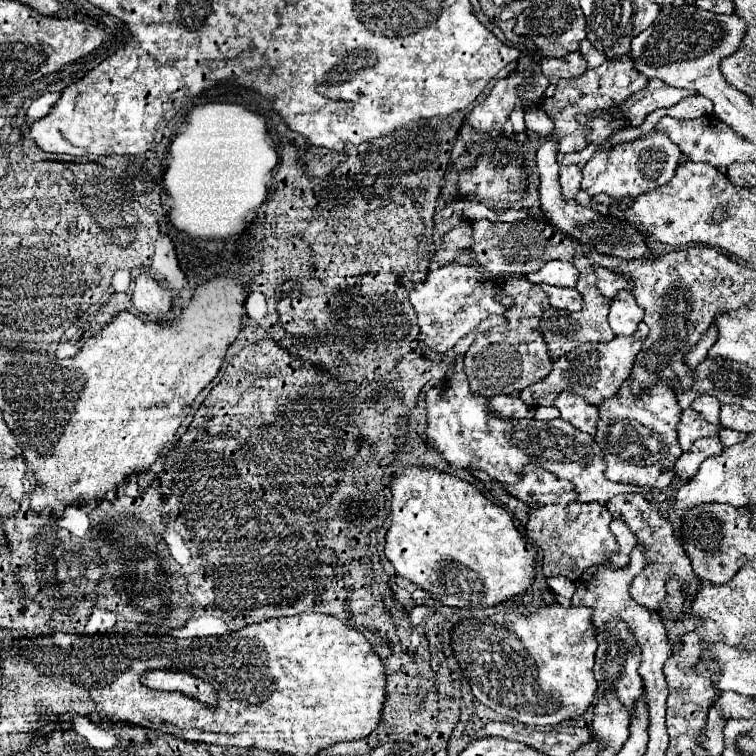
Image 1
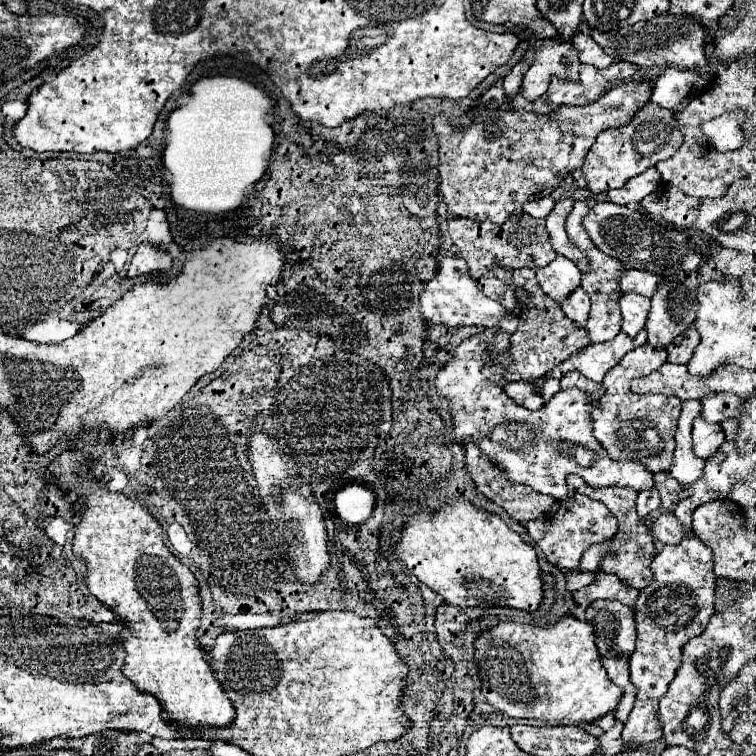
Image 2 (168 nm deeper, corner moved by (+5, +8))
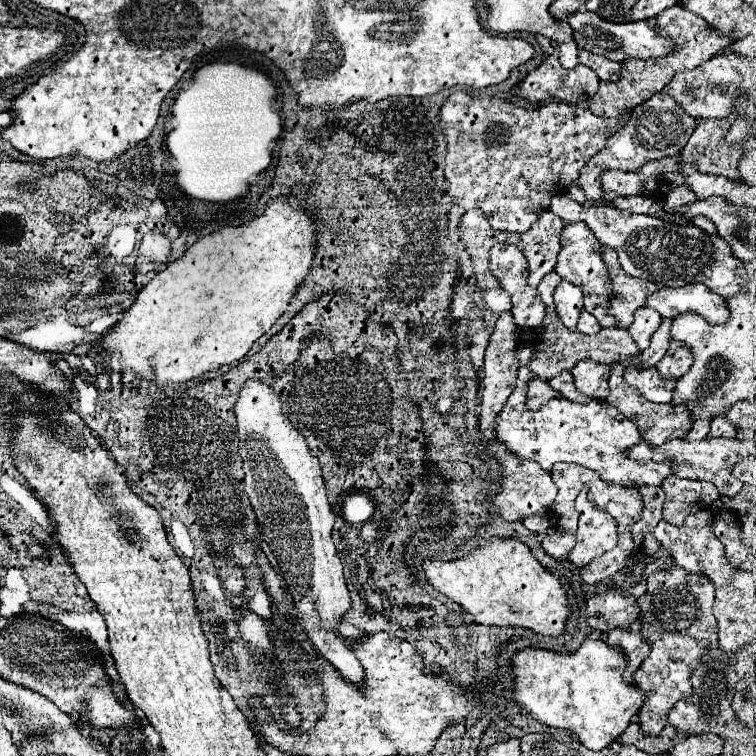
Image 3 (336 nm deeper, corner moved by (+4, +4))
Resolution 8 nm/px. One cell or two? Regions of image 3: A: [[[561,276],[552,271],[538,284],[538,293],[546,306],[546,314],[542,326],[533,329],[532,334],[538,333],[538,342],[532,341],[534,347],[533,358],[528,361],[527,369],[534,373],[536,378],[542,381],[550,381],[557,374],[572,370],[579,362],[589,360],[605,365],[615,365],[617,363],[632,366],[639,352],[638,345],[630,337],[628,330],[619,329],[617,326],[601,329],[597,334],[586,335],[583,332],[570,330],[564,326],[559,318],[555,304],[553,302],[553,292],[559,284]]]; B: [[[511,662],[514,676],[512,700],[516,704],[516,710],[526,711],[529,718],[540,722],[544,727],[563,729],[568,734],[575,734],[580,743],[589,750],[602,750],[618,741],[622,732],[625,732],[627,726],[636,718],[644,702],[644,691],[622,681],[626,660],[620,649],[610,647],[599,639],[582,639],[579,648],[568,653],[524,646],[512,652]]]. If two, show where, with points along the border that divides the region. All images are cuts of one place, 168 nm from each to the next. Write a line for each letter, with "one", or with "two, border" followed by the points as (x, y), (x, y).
A: one
B: one

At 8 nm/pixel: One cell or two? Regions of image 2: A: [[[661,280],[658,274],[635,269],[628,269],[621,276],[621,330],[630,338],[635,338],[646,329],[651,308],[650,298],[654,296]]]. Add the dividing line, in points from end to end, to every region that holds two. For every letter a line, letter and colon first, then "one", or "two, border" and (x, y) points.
A: two, border (622, 293), (633, 291), (645, 295), (649, 299)

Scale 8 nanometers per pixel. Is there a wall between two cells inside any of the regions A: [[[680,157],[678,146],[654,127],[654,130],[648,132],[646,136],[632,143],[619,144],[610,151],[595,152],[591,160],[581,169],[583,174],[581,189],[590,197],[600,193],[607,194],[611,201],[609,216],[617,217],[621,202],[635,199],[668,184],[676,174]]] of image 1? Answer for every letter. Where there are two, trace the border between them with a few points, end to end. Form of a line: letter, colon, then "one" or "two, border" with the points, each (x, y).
A: one

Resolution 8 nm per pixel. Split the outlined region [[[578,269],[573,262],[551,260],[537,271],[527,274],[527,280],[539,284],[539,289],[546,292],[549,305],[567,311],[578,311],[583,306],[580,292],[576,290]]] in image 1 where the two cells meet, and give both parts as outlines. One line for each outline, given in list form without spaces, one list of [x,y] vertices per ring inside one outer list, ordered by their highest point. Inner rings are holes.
[[[557,259],[546,262],[526,277],[532,283],[573,288],[577,286],[578,275],[578,269],[573,262]]]
[[[539,284],[539,289],[546,292],[549,305],[567,311],[578,311],[583,306],[583,299],[576,287],[560,287]]]

